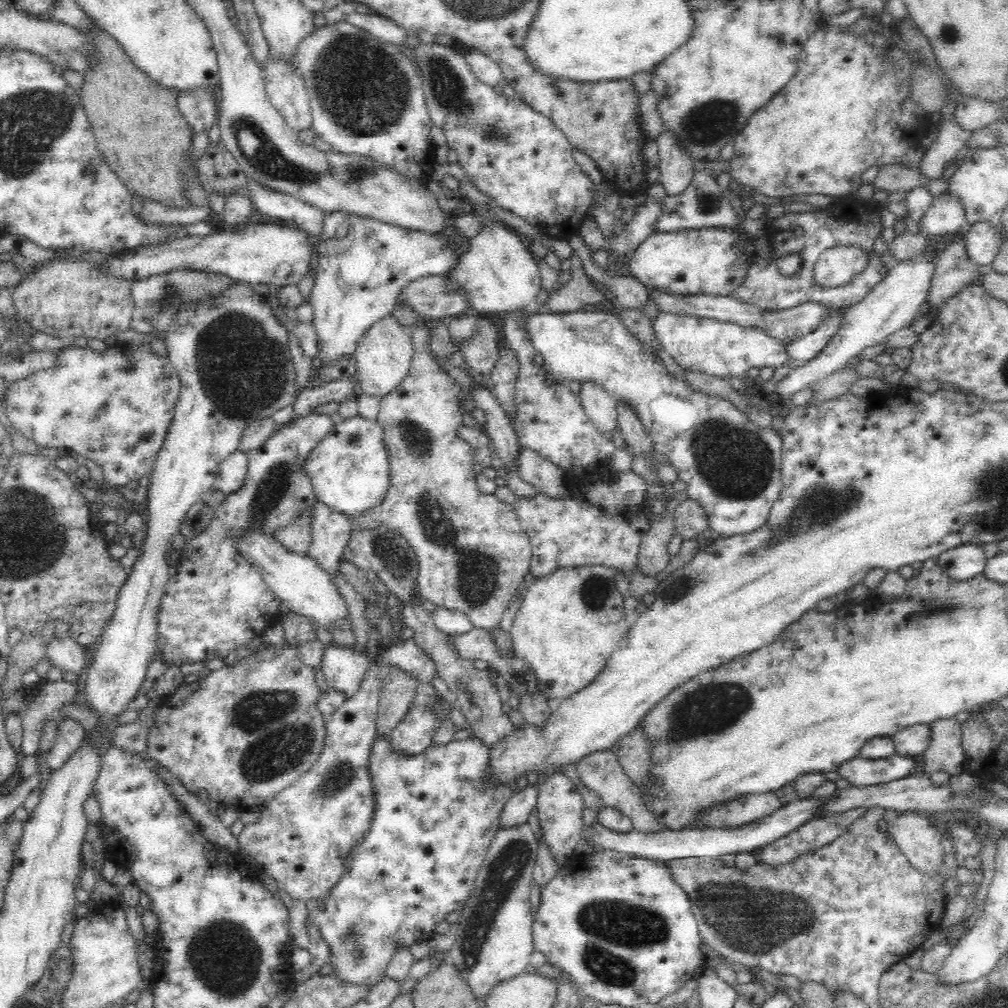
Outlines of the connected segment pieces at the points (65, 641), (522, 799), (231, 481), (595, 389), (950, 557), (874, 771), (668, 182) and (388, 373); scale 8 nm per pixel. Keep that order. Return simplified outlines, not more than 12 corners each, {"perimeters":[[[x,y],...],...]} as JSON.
{"perimeters":[[[58,633],[46,644],[51,664],[80,674],[84,647],[69,633]],[[540,782],[514,792],[500,815],[501,826],[520,826],[537,806]],[[240,449],[219,466],[213,488],[232,494],[242,486],[248,455]],[[592,381],[579,397],[593,425],[611,436],[616,400]],[[962,544],[936,558],[954,580],[985,570],[982,545]],[[894,754],[842,762],[852,787],[887,784],[912,774],[916,760]],[[673,132],[657,137],[662,186],[684,192],[695,173],[693,158]],[[391,315],[355,348],[358,392],[388,396],[410,374],[410,331]]]}

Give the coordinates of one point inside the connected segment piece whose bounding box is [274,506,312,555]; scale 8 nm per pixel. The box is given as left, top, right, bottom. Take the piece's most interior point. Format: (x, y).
(296, 538)

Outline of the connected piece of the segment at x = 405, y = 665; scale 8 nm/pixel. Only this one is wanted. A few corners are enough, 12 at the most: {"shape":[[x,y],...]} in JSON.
{"shape":[[412,637],[392,642],[379,656],[428,683],[434,663]]}

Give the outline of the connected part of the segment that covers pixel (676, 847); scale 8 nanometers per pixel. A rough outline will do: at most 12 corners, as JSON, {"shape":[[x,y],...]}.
{"shape":[[798,799],[733,829],[616,832],[583,838],[636,858],[672,861],[755,853],[812,819]]}

